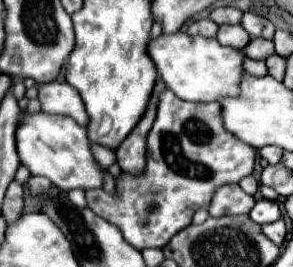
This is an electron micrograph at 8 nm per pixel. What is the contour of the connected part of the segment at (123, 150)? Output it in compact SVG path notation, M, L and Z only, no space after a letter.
M157 80L143 118L139 120L139 124L133 128L133 132L115 150L117 162L119 162L121 170L125 170L125 172L139 174L143 164L145 164L145 138L147 138L147 132L151 130L151 124L155 122L155 104L159 100L161 90L165 90L165 86L161 80Z

